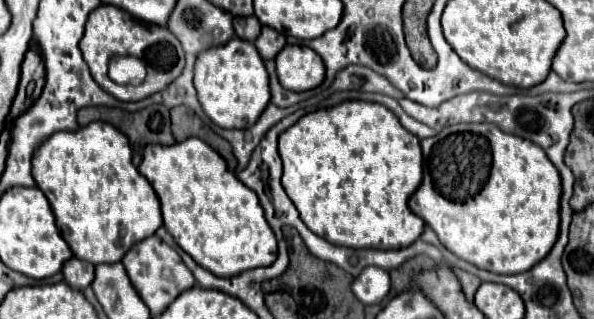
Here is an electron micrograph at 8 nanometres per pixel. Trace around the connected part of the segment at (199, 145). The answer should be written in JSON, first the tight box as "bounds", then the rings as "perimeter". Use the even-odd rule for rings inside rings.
{"bounds":[139,138,277,276],"perimeter":[[[187,138],[173,146],[147,146],[139,172],[151,182],[163,210],[163,222],[175,242],[205,270],[215,276],[237,276],[245,270],[269,266],[277,260],[277,240],[269,228],[257,194],[245,188],[227,168],[225,160],[203,140]]]}

